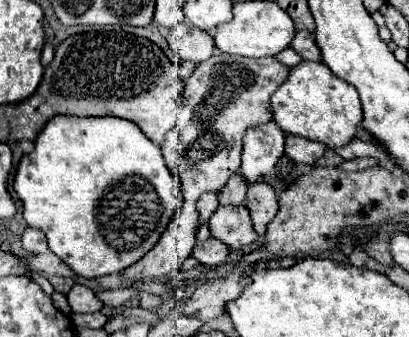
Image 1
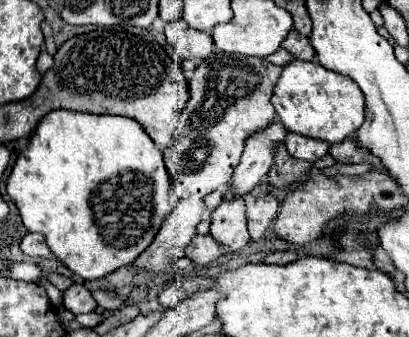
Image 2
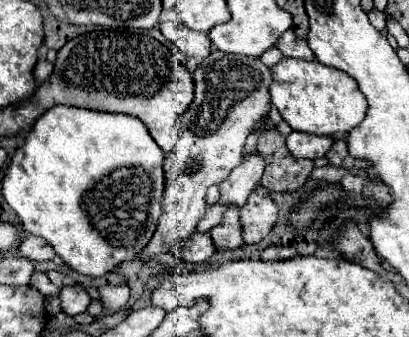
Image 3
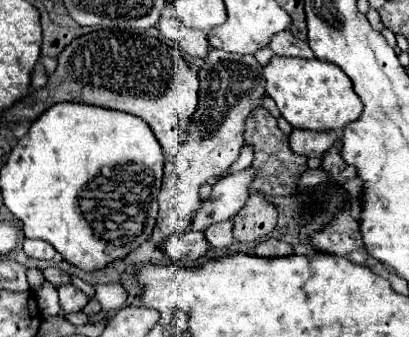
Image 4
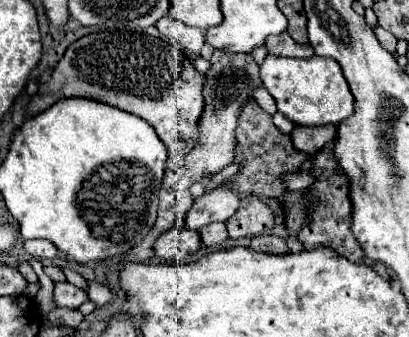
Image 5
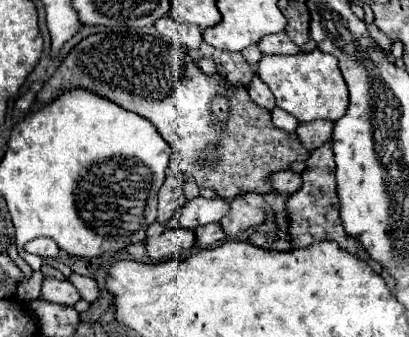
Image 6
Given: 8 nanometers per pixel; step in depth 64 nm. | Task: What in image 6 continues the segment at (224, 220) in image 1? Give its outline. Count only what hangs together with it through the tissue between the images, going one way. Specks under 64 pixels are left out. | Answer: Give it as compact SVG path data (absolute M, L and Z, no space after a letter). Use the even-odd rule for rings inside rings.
M220 224L200 226L194 230L194 236L196 236L196 246L200 246L200 248L208 248L208 246L224 240L224 232L222 232Z

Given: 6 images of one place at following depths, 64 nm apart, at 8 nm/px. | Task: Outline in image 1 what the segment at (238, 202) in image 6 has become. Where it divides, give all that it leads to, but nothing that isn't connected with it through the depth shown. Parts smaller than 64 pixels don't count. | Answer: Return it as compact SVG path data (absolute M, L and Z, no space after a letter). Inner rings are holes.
M256 182L252 188L248 188L246 194L246 208L252 218L252 228L258 236L266 234L268 222L276 216L278 212L278 200L274 194L274 188L266 182Z

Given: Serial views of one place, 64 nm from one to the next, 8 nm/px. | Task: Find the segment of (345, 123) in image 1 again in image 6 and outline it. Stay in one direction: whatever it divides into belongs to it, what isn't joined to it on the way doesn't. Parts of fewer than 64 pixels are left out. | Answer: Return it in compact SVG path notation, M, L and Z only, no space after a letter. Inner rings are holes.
M320 50L300 52L294 56L262 56L258 76L268 84L276 98L276 106L296 116L300 122L332 120L344 116L348 108L348 88L340 74L338 60Z

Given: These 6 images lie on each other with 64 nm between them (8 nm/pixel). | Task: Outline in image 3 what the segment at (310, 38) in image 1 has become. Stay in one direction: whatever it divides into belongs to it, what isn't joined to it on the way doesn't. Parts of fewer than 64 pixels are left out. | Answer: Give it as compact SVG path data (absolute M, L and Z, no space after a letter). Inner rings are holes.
M292 30L284 32L278 42L276 42L276 48L284 54L284 56L290 56L290 58L300 58L300 60L314 60L314 52L308 48L306 40L298 38Z

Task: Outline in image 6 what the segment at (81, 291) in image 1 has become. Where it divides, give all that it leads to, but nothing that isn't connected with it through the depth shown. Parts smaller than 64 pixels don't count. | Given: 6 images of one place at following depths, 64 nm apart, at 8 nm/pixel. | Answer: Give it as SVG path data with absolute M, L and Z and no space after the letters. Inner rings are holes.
M46 276L42 280L42 294L40 298L54 302L54 304L64 304L64 306L74 306L80 300L80 294L68 280L56 280Z

